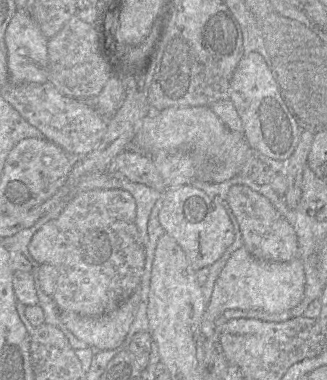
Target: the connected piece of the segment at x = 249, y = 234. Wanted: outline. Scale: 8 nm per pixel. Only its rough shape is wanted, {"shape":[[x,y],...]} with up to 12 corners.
{"shape":[[246,185],[227,202],[252,256],[298,258],[296,232],[268,198]]}

